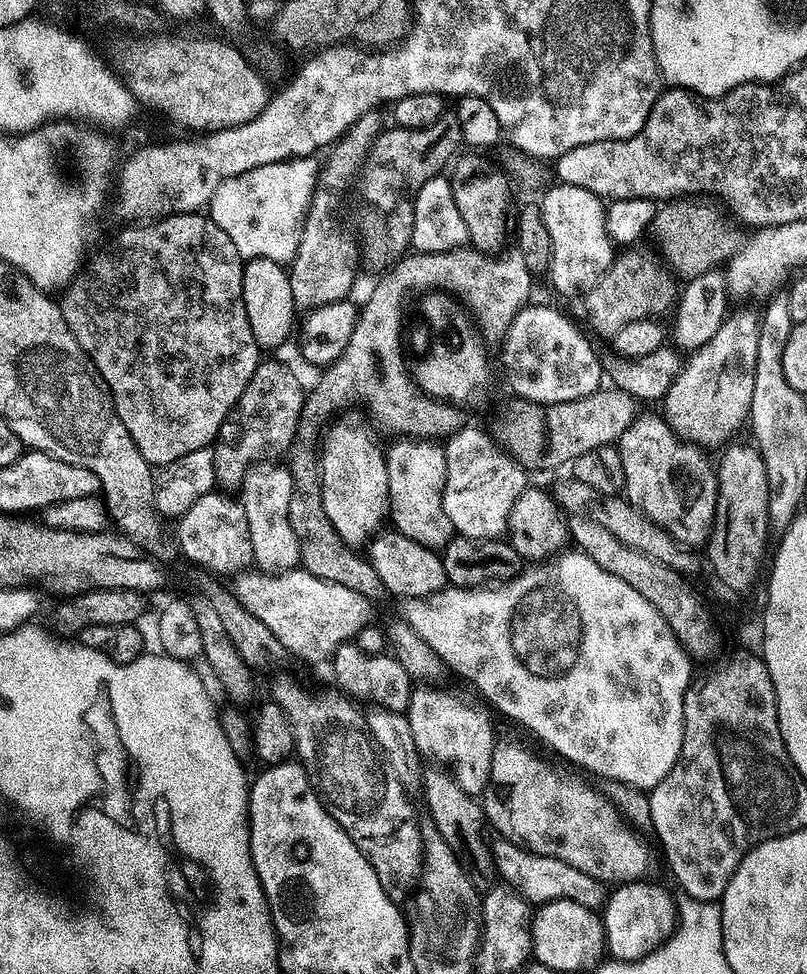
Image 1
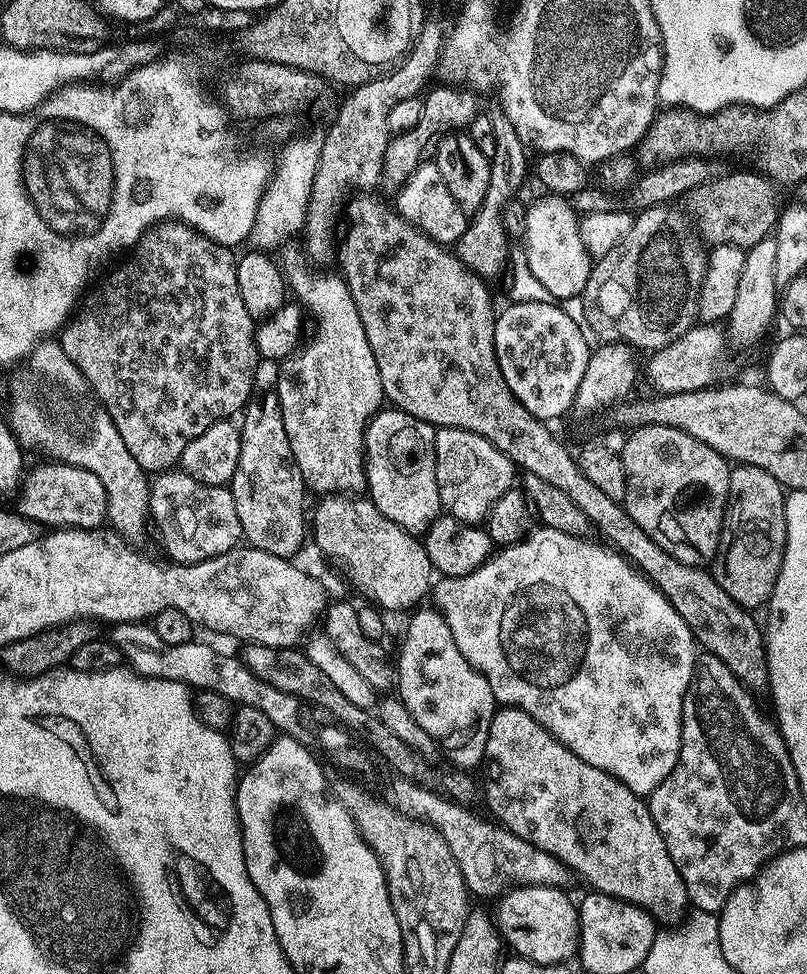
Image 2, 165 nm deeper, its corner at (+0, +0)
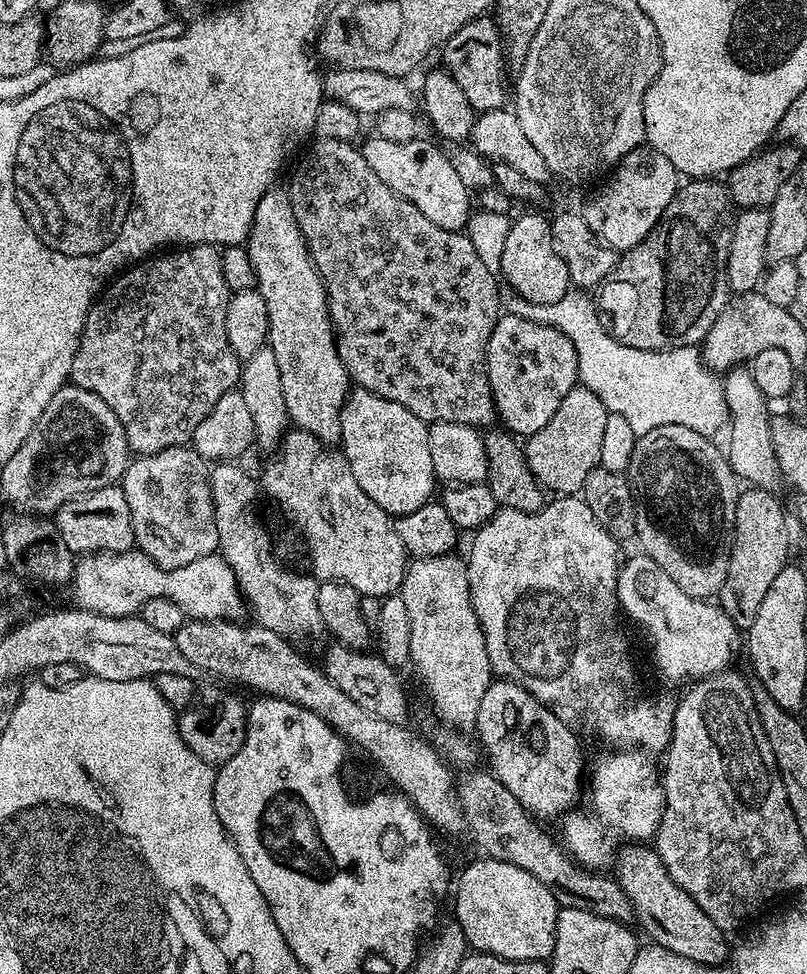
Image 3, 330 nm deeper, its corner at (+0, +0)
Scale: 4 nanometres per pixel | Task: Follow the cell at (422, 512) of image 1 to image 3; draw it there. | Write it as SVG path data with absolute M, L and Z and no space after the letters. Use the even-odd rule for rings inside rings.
M353 387L340 411L339 447L350 462L350 471L358 486L362 486L389 516L405 516L433 499L438 481L434 461L430 458L428 425L410 414L406 406L398 406L398 402L390 402L390 398L382 398L364 388Z

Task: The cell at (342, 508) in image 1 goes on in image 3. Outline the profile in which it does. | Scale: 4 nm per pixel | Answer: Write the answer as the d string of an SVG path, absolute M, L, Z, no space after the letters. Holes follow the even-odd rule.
M274 186L266 194L262 194L262 202L258 202L258 210L254 210L254 222L248 231L246 249L249 254L253 273L256 276L255 289L262 294L266 302L266 314L268 315L268 343L267 347L274 350L274 358L278 358L278 374L282 374L282 398L286 398L286 410L289 421L295 427L304 432L309 432L314 438L320 440L325 446L336 446L340 442L340 411L348 398L350 381L346 366L342 366L342 358L336 349L336 334L332 331L332 320L328 317L328 295L324 289L318 270L312 265L312 259L308 257L308 247L302 238L302 230L298 230L298 218L294 218L294 210L290 206L290 198L283 187Z

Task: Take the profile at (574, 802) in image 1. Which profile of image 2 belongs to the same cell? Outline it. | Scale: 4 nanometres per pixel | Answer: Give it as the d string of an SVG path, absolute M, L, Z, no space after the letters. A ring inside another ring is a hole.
M511 706L497 707L490 722L490 734L486 738L486 769L488 781L484 794L493 817L518 838L532 843L540 851L552 855L564 864L565 869L577 872L589 885L589 889L618 898L627 904L649 912L660 926L680 926L690 912L688 891L654 826L654 818L648 809L648 801L630 790L617 776L611 776L590 762L582 762L578 754L571 752L550 730L537 722L530 714Z

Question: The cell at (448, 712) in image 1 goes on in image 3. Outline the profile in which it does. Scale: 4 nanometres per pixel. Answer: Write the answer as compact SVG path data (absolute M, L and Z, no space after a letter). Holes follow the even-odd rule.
M456 554L446 556L422 556L413 559L404 571L404 580L400 583L399 593L406 604L410 616L410 664L416 667L420 680L424 683L424 692L440 720L445 720L452 728L475 729L478 718L478 705L482 703L482 694L492 685L494 673L490 654L486 654L486 638L480 629L478 618L470 598L468 585L468 566Z

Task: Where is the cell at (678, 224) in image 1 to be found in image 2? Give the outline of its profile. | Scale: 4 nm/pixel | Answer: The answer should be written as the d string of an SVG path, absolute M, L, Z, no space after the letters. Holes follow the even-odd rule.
M760 172L717 175L687 194L687 207L694 215L699 235L709 245L733 244L747 250L762 242L762 238L773 235L782 211L782 199L776 189L777 181Z

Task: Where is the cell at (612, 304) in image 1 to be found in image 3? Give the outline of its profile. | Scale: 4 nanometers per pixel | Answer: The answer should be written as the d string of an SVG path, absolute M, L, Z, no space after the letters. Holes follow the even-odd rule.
M692 178L677 187L670 206L662 218L638 242L617 259L616 269L600 285L594 296L594 307L605 328L620 344L647 352L665 352L668 348L691 348L706 338L718 314L728 305L730 289L724 263L732 237L734 205L727 187L712 178Z

